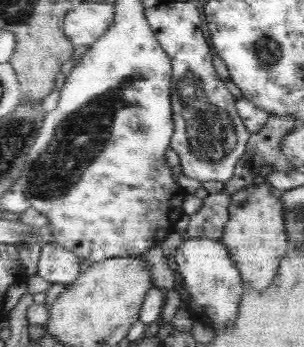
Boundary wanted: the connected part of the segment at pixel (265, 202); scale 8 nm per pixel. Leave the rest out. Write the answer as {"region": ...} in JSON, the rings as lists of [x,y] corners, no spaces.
{"region":[[[265,183],[254,184],[232,194],[228,208],[229,218],[221,238],[242,280],[258,292],[270,286],[280,260],[288,252],[288,240],[284,240],[284,220],[280,220],[280,202],[277,196],[278,191]]]}

